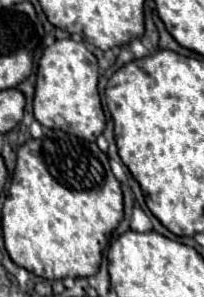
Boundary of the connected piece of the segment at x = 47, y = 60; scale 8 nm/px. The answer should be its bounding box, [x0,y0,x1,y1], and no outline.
[33,39,105,141]

